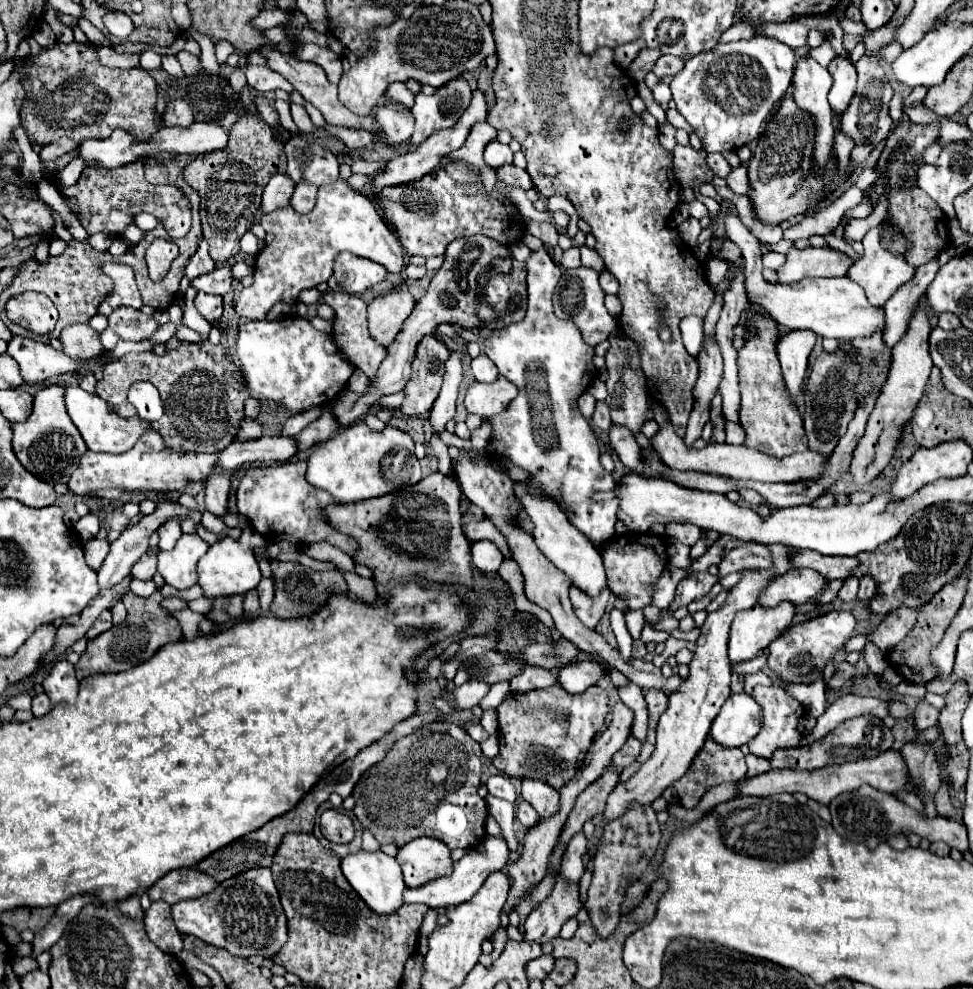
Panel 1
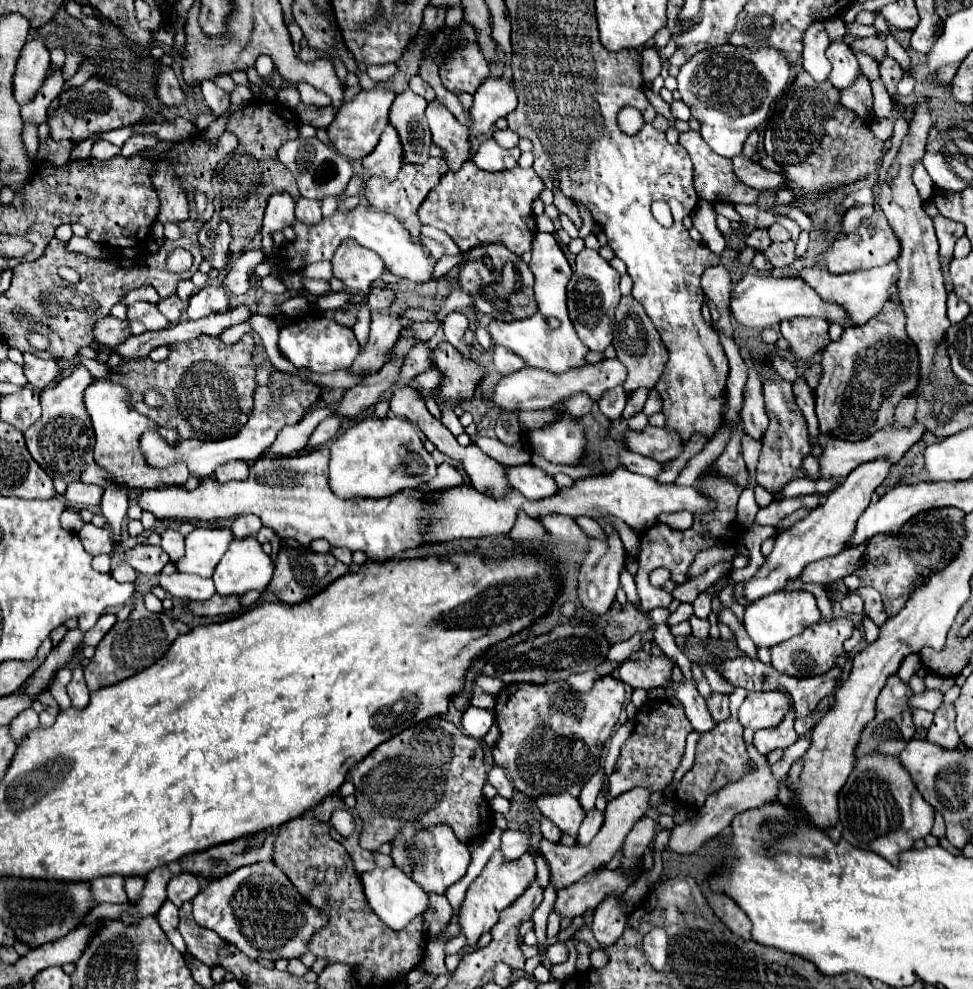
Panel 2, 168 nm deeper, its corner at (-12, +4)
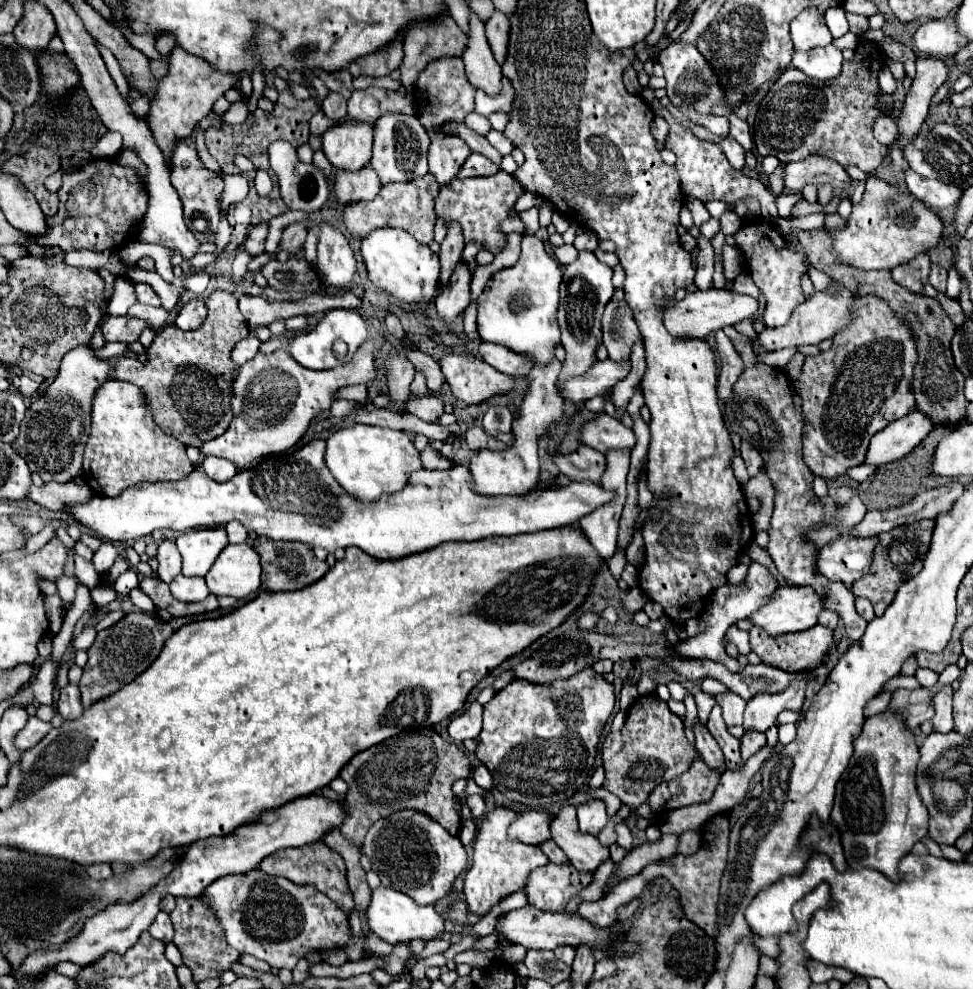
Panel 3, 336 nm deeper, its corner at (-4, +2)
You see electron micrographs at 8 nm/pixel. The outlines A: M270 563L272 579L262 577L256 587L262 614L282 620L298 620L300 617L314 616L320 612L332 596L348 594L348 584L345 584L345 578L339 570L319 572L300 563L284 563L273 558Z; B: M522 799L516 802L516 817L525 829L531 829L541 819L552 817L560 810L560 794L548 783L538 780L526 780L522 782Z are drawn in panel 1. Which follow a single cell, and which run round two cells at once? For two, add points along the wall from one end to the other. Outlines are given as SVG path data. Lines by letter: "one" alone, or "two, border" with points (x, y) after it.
A: two, border (272, 578), (274, 595), (269, 604), (269, 613)
B: two, border (521, 799), (538, 814), (540, 819)

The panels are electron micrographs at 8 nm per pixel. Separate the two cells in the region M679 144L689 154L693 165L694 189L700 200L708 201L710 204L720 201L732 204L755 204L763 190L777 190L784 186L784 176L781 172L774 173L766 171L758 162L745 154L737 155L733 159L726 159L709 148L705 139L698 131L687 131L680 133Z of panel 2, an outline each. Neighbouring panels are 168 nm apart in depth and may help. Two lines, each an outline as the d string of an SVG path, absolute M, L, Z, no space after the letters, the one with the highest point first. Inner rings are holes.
M693 130L682 132L678 143L684 147L689 154L689 158L691 158L694 189L700 200L708 201L710 204L719 203L720 201L732 204L755 204L757 202L760 195L757 189L753 189L753 187L739 181L733 173L732 160L718 155L713 149L709 148L700 132Z
M745 154L733 157L732 168L739 181L757 189L757 192L766 189L777 190L784 186L784 176L781 172L766 171L758 162L754 162L752 158L750 159Z

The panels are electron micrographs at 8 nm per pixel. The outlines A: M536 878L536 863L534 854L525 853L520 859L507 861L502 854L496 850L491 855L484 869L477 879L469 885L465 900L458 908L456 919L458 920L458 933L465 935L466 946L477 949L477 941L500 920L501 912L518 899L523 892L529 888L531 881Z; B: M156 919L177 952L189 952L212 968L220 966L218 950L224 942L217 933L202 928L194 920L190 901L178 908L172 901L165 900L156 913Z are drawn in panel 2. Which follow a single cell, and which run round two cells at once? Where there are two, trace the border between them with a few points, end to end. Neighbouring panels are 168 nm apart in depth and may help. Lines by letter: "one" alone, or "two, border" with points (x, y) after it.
A: one
B: two, border (179, 908), (177, 928), (186, 944), (187, 951)

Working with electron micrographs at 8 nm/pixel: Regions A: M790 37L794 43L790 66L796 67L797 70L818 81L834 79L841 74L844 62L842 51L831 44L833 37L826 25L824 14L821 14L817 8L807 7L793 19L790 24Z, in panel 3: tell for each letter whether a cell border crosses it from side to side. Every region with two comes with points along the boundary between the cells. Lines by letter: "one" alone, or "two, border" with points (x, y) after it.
A: two, border (830, 44), (815, 46), (809, 50), (794, 50)

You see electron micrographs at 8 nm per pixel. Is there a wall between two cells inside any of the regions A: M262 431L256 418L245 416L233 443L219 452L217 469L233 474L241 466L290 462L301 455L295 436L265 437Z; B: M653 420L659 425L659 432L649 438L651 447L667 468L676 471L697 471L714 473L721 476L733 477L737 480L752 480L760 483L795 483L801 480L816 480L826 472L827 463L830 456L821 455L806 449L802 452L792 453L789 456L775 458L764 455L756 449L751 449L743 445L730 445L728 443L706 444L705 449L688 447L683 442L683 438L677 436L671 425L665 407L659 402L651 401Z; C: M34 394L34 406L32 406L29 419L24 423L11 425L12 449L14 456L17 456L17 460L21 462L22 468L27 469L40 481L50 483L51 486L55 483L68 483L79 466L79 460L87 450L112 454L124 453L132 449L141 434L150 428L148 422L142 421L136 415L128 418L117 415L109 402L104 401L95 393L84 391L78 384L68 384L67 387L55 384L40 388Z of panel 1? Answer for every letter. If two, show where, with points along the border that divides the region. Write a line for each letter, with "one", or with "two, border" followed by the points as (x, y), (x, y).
A: two, border (262, 436), (248, 441), (235, 440)
B: one
C: two, border (66, 387), (63, 396), (66, 412), (88, 449)

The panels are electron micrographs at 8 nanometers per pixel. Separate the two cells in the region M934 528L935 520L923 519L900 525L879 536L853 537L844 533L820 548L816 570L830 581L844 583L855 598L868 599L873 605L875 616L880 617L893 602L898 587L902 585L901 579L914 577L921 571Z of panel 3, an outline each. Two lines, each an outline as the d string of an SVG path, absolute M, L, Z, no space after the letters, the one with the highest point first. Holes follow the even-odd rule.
M923 519L916 523L900 525L892 531L886 531L886 533L880 533L869 573L849 587L855 598L864 598L870 601L875 616L880 617L891 605L898 587L902 585L901 579L914 577L921 571L925 554L931 544L934 528L935 520Z
M844 533L820 548L816 570L830 581L853 586L869 573L878 543L877 535L853 537Z

